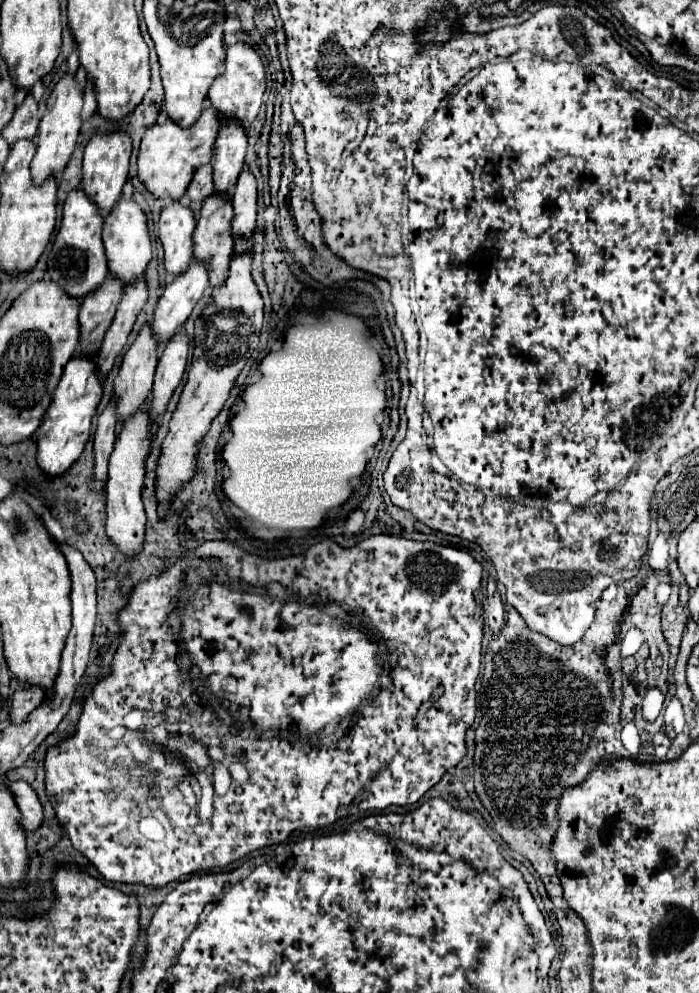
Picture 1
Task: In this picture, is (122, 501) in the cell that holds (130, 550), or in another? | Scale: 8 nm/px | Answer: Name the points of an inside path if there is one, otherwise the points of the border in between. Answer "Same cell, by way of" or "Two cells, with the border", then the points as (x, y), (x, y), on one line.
Same cell, by way of (123, 526)

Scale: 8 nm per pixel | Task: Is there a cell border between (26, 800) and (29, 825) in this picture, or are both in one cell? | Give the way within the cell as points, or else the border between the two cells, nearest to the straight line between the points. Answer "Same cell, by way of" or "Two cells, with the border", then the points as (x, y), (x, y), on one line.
Same cell, by way of (27, 813)

